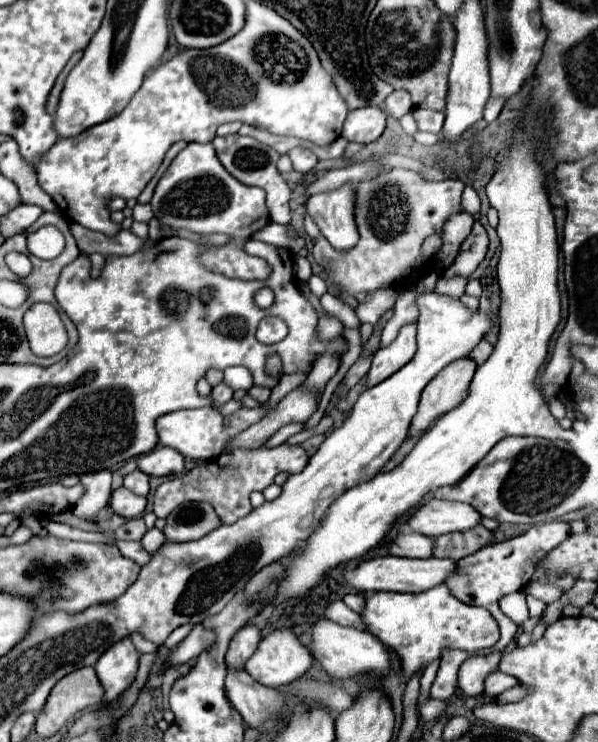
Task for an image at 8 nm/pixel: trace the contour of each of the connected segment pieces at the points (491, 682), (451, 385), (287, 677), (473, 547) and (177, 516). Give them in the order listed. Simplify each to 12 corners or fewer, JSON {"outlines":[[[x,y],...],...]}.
{"outlines":[[[496,669],[486,677],[484,695],[494,699],[518,685],[518,679]],[[476,363],[446,365],[422,391],[410,435],[426,431],[458,407]],[[274,629],[244,669],[266,687],[288,685],[312,665],[290,629]],[[478,525],[434,539],[432,557],[462,559],[488,545],[492,531]],[[182,503],[164,535],[186,543],[208,535],[218,517],[208,503]]]}

